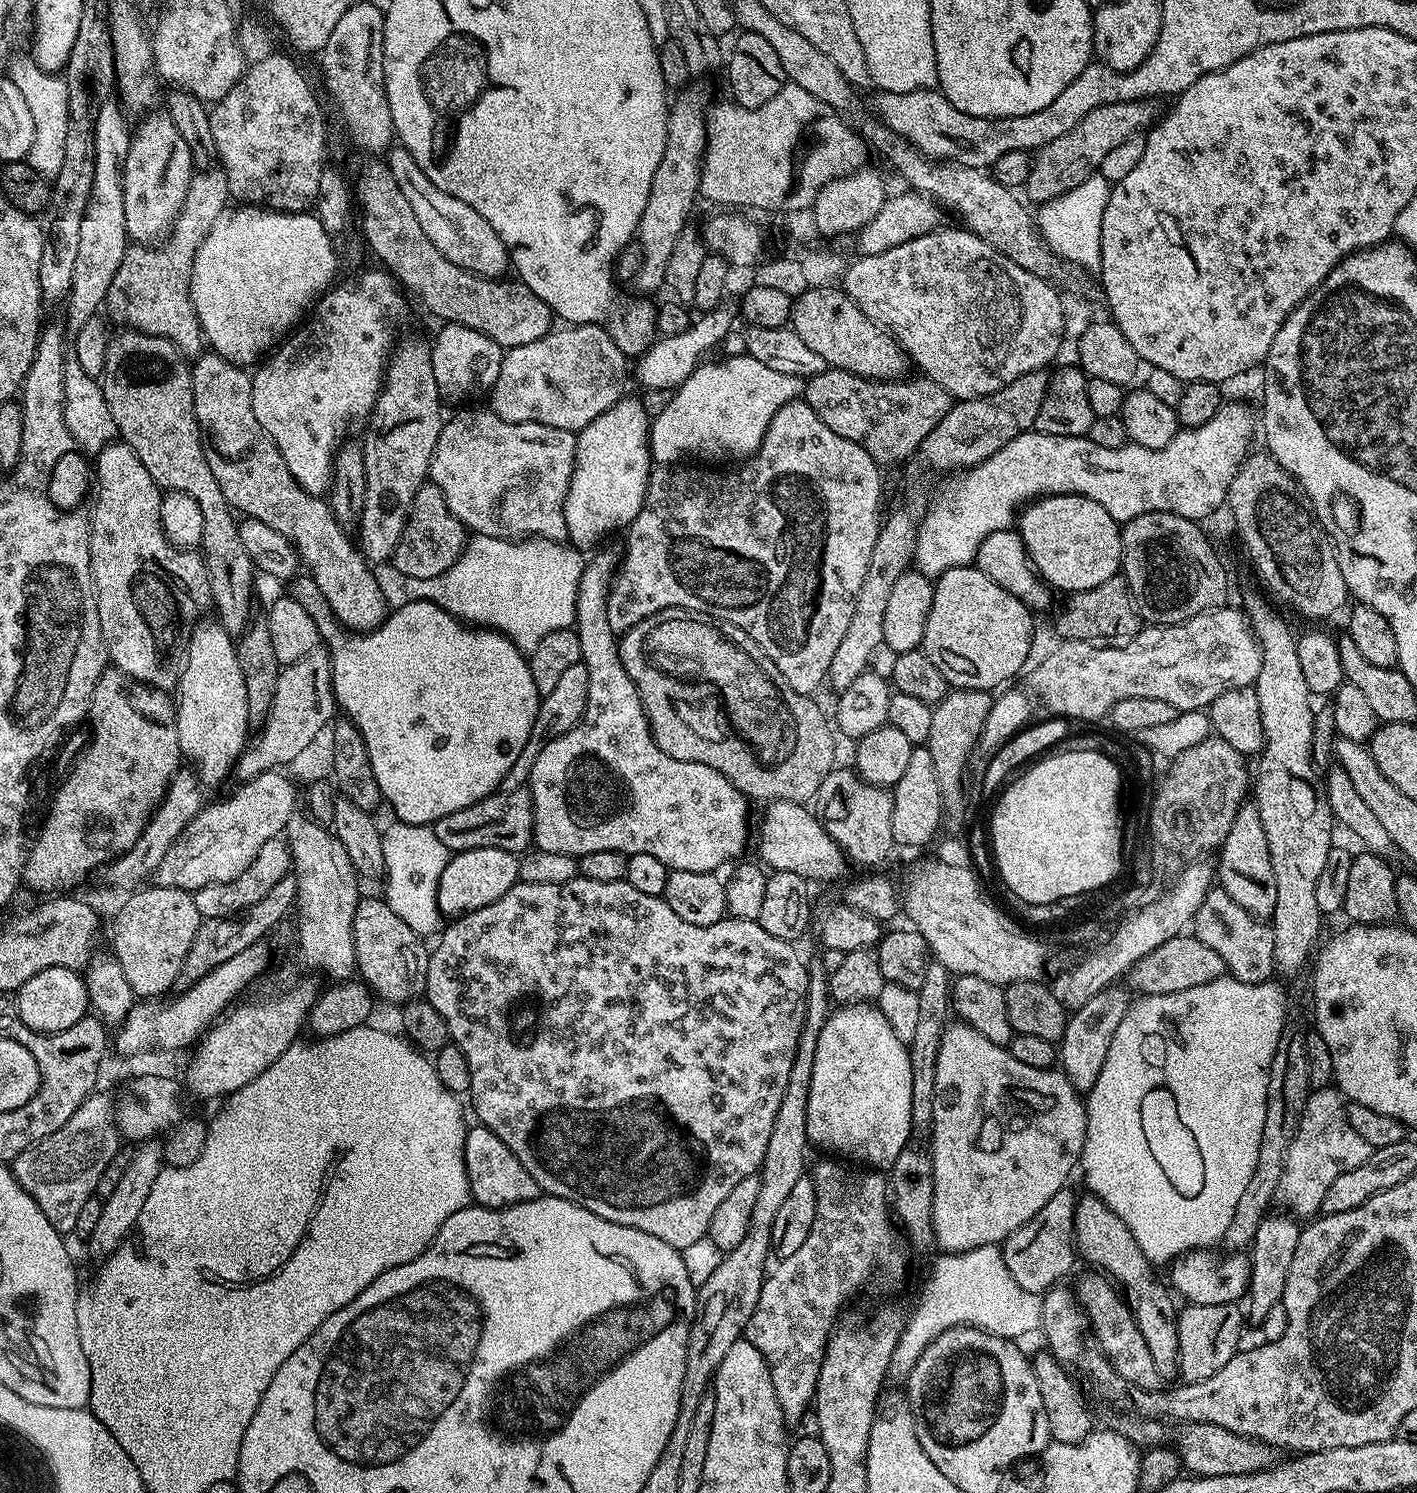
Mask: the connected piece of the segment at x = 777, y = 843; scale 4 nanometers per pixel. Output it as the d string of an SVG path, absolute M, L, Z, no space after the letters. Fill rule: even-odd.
M776 798L765 808L768 809L760 820L761 858L759 859L772 872L798 874L803 880L809 882L828 880L839 872L840 860L842 861L840 848L834 842L834 838L830 838L823 823L813 813L812 817L807 812L804 804Z

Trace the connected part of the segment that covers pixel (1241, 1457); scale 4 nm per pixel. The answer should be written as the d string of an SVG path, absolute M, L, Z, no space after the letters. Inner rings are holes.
M1185 1423L1180 1437L1174 1443L1179 1453L1180 1463L1193 1476L1225 1476L1226 1474L1254 1474L1277 1463L1278 1452L1270 1444L1261 1440L1251 1440L1249 1436L1222 1430L1213 1424Z

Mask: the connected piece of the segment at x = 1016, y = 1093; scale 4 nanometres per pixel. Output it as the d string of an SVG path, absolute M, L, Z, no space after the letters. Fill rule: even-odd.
M952 1022L945 1027L943 1034L940 1035L940 1049L938 1050L938 1066L934 1074L934 1114L930 1125L932 1132L932 1148L930 1155L932 1158L932 1177L934 1178L934 1210L932 1211L932 1234L935 1243L941 1244L944 1252L968 1252L978 1246L987 1244L999 1245L1014 1230L1018 1230L1054 1194L1065 1191L1068 1175L1072 1171L1077 1171L1080 1155L1086 1142L1086 1122L1088 1121L1088 1109L1081 1093L1070 1082L1070 1078L1062 1070L1055 1067L1035 1068L1026 1066L1018 1062L1008 1053L1007 1047L1003 1044L990 1042L990 1038L982 1038L969 1024L963 1022Z

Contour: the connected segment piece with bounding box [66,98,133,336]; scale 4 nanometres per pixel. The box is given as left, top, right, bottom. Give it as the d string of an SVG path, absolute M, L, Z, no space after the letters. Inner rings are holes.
M110 98L102 102L94 124L94 186L90 190L90 202L86 202L86 214L82 218L78 259L74 261L72 290L67 301L69 304L66 330L72 336L75 336L82 326L86 326L91 316L101 311L120 264L124 261L124 255L130 247L124 205L124 163L132 145L133 133L130 128L128 132L127 118L129 119L119 99Z

